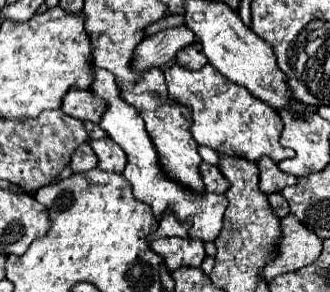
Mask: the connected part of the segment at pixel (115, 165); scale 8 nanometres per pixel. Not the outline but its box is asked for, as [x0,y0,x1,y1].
[91,138,127,174]

